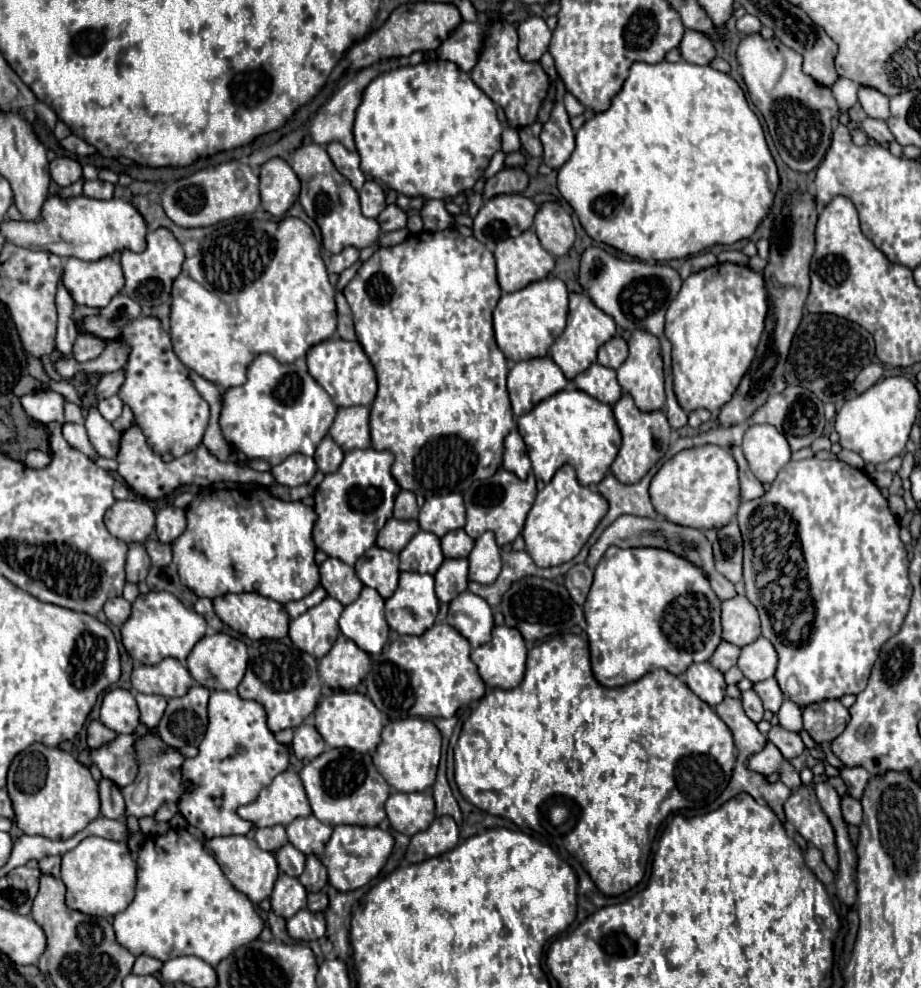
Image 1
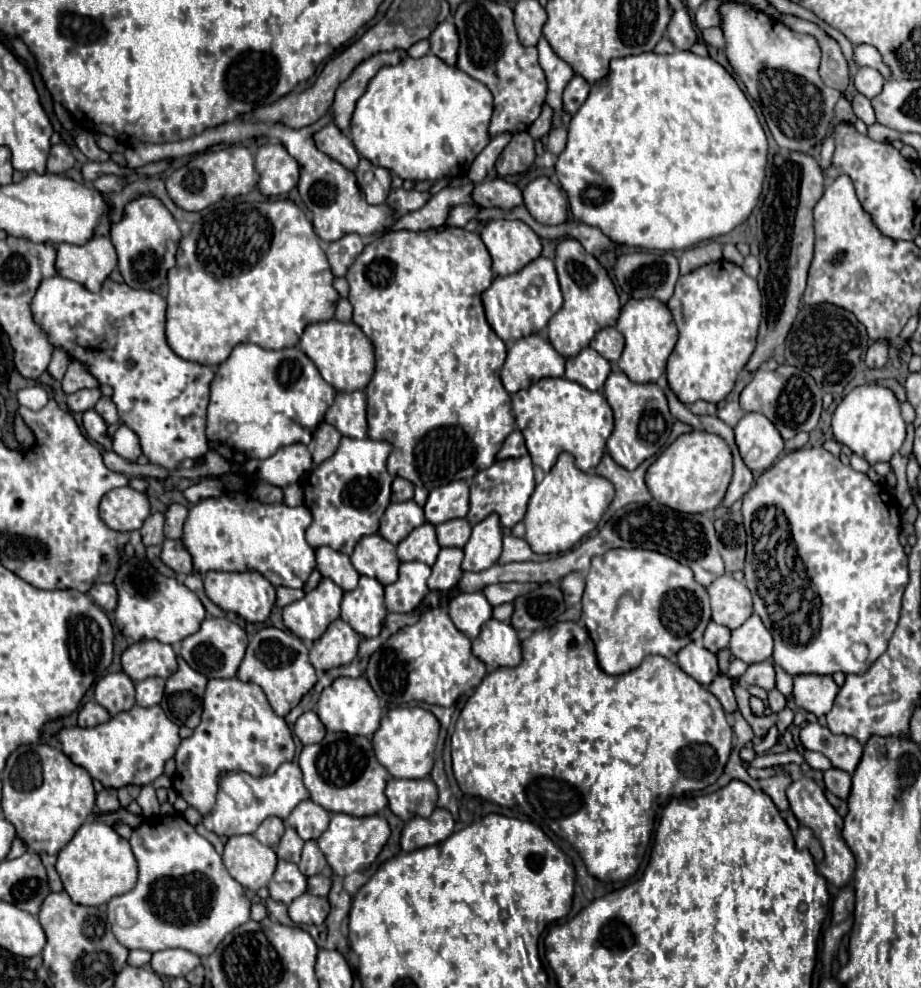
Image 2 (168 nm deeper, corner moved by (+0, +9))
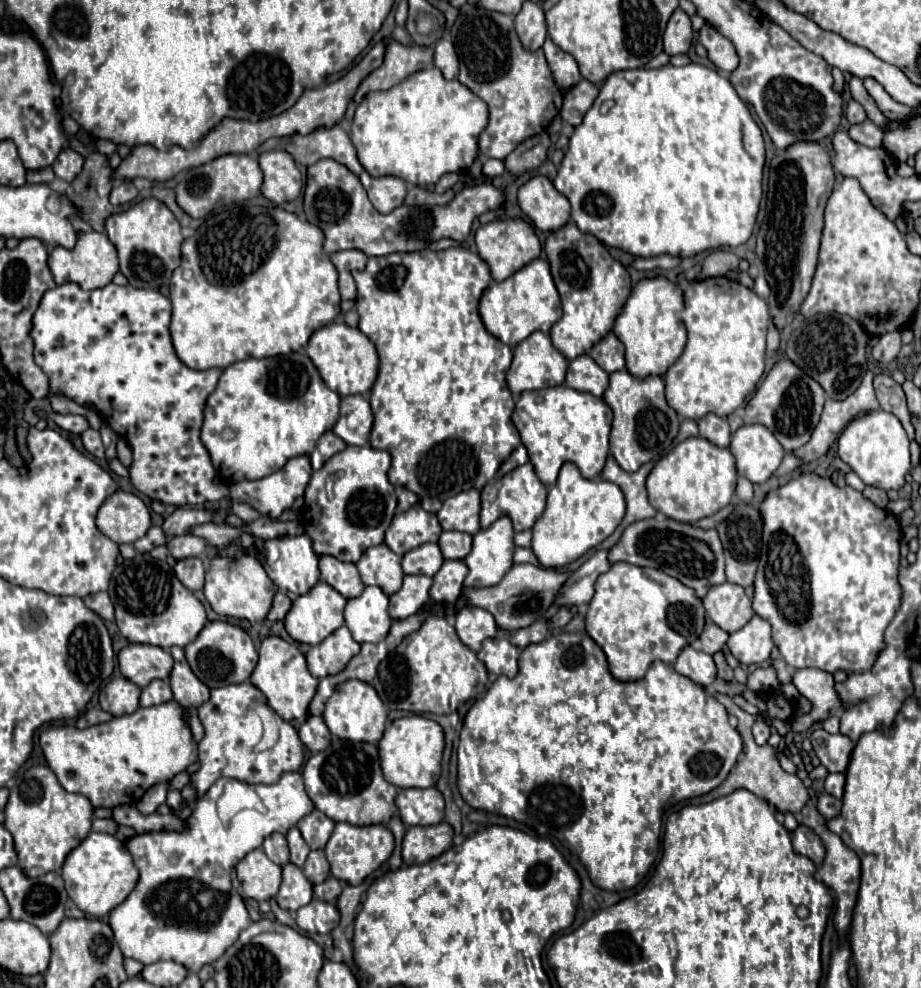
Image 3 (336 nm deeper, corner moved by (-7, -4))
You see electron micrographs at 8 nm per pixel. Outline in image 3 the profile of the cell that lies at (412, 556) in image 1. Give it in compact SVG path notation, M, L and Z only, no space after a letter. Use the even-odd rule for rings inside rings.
M421 544L419 548L409 550L403 556L403 572L405 574L425 574L425 576L435 576L435 572L443 564L443 554L437 544Z

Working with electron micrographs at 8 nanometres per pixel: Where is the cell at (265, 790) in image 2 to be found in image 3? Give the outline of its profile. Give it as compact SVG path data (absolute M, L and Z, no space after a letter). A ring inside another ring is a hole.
M285 772L275 784L259 784L259 788L256 786L229 779L224 784L223 791L219 792L217 780L201 798L197 798L191 816L185 818L183 830L135 834L125 842L139 870L139 880L127 900L109 912L109 926L125 958L139 960L141 964L173 960L177 964L183 964L189 972L199 972L205 964L211 964L219 956L223 956L223 952L239 938L239 932L247 928L247 924L251 924L243 898L237 890L231 890L229 872L237 866L239 860L247 856L247 852L261 848L263 840L269 834L287 834L289 828L293 828L315 808L305 792L303 776L299 772ZM217 862L225 870L221 878L213 876L213 866Z

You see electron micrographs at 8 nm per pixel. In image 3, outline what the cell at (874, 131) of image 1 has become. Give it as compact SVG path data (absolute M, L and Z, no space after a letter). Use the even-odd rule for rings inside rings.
M851 100L847 106L845 106L845 116L847 116L847 120L851 122L851 124L859 124L859 122L863 122L865 120L865 110L863 110L863 106L859 104L859 102L855 102L855 100Z

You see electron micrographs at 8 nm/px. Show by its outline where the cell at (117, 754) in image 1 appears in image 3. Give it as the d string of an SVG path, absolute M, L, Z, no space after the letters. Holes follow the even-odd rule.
M169 700L167 704L151 708L137 708L133 714L117 716L109 722L95 724L83 730L77 726L49 726L39 734L39 748L47 766L55 772L61 788L67 792L83 794L85 798L89 798L93 808L135 804L153 784L171 780L175 774L187 770L197 762L197 742L193 740L189 724L183 716L183 708L179 708L177 700Z

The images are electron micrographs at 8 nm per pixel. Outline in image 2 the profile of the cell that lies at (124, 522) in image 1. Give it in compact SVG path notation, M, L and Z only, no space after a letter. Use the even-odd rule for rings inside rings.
M132 487L112 489L100 501L100 517L114 531L136 531L148 515L148 497Z

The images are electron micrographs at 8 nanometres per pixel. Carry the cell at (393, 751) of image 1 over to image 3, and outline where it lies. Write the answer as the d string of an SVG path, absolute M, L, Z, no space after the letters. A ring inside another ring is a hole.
M403 716L391 722L379 742L379 758L385 780L399 788L429 788L441 776L443 730L435 720L425 716Z

